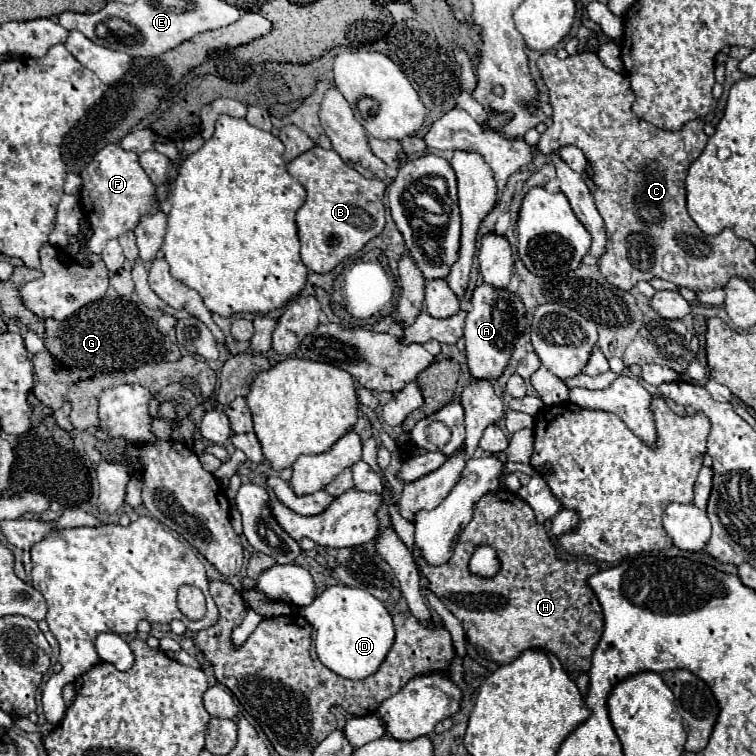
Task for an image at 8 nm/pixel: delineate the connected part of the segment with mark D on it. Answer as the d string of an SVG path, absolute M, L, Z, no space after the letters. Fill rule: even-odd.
M341 584L331 586L309 606L299 608L299 614L303 614L315 628L315 652L319 660L343 678L361 680L375 674L393 646L395 630L391 614L381 600L363 588L349 588Z

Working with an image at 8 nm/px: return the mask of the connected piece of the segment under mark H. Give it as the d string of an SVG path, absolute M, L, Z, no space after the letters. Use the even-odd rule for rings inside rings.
M501 490L485 494L447 564L429 566L417 548L413 556L429 578L429 588L461 620L467 638L481 654L489 652L487 656L493 656L495 662L507 664L521 652L537 648L555 654L569 674L589 672L591 654L603 634L603 612L587 580L599 568L591 562L559 560L543 524L535 520L531 506L517 494ZM479 544L489 544L499 554L501 570L495 578L471 576L467 568Z

